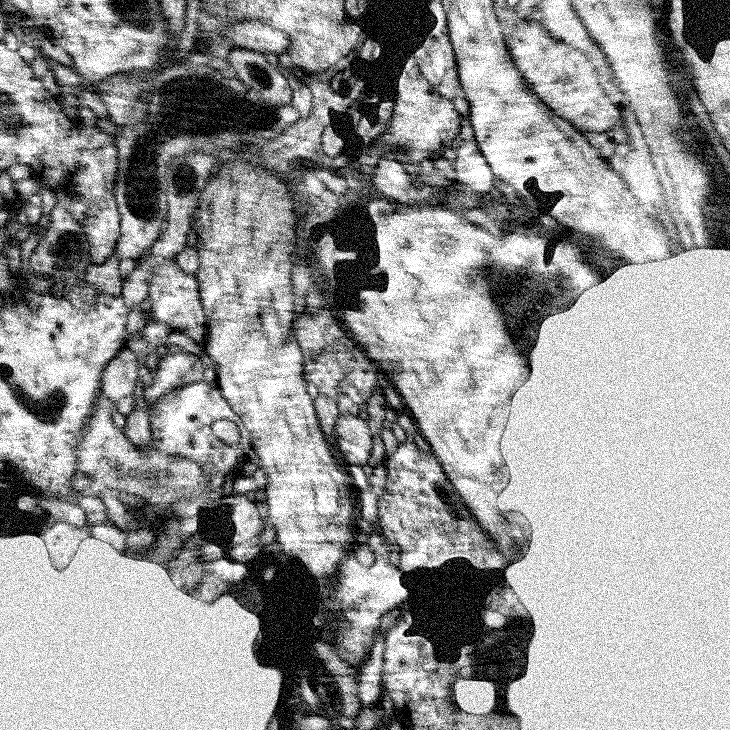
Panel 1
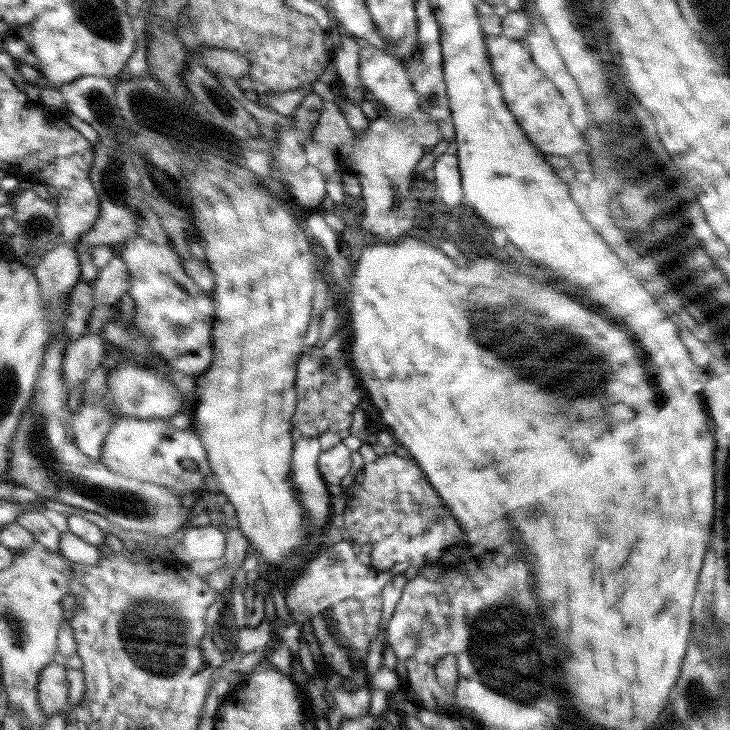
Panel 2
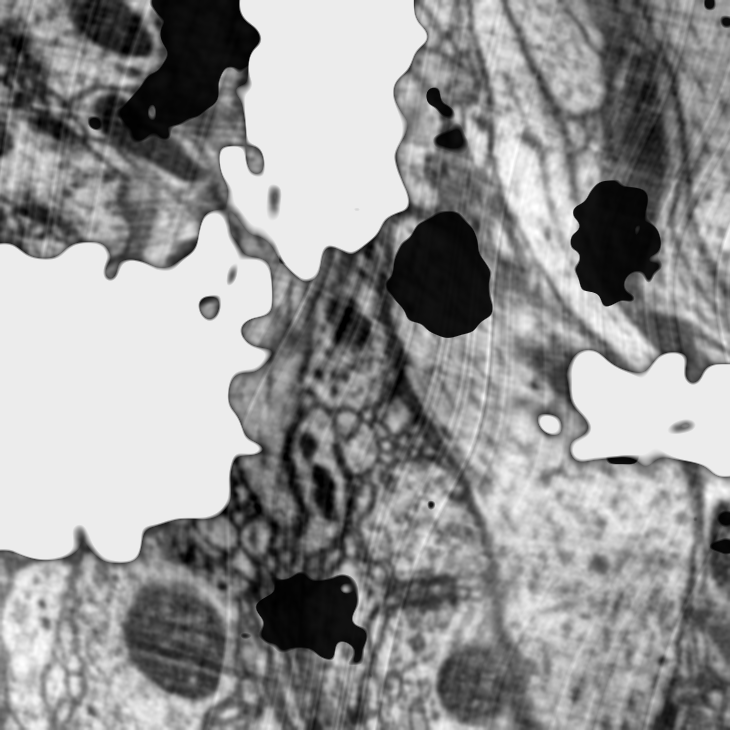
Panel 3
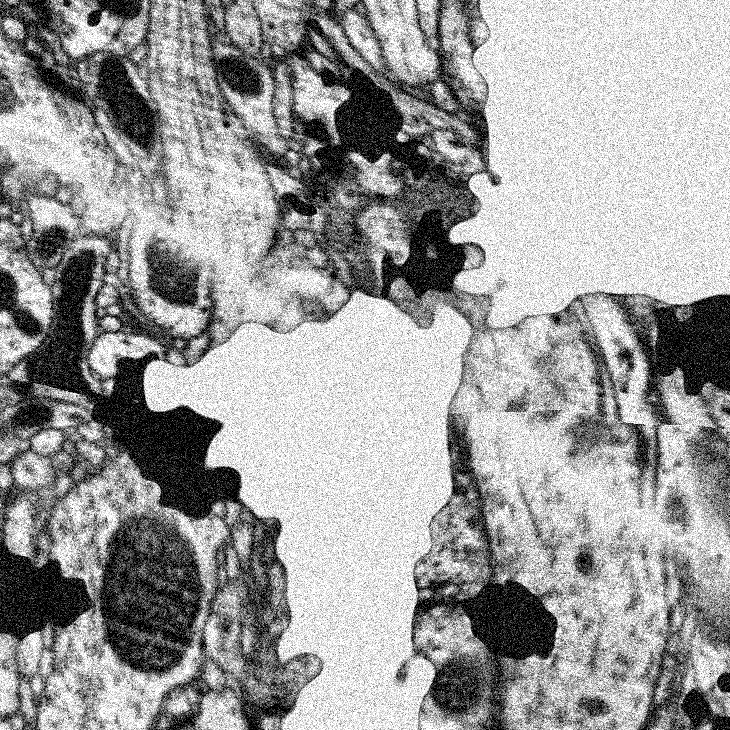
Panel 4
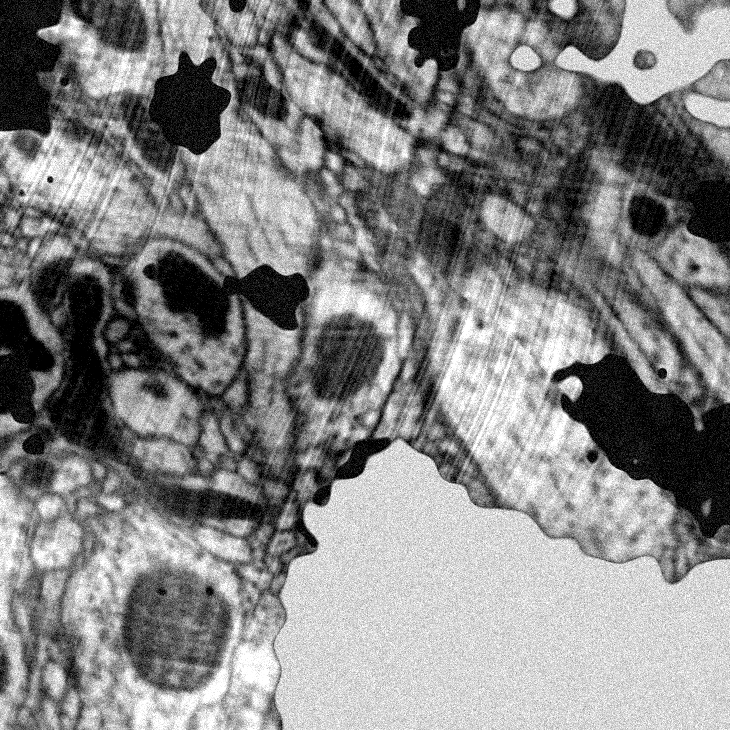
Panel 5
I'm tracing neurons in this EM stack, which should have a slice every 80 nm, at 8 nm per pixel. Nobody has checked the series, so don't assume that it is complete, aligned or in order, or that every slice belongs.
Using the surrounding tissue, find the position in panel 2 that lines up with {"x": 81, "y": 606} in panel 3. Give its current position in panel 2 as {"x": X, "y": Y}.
{"x": 69, "y": 607}

